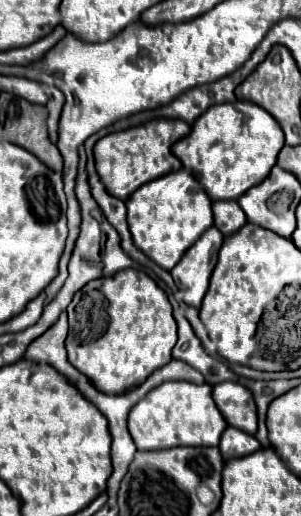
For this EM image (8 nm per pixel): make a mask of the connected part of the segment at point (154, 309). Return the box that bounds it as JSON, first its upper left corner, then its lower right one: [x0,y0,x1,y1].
[65,268,177,394]

